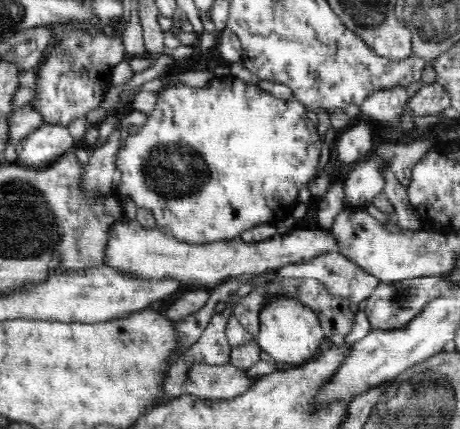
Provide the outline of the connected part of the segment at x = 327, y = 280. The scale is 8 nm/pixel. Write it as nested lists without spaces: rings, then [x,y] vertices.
[[[341,251],[325,252],[313,260],[283,266],[277,269],[276,276],[278,278],[310,277],[321,282],[333,295],[347,299],[350,303],[357,304],[365,301],[380,284],[380,281],[376,277],[365,273],[362,267],[347,259]]]

